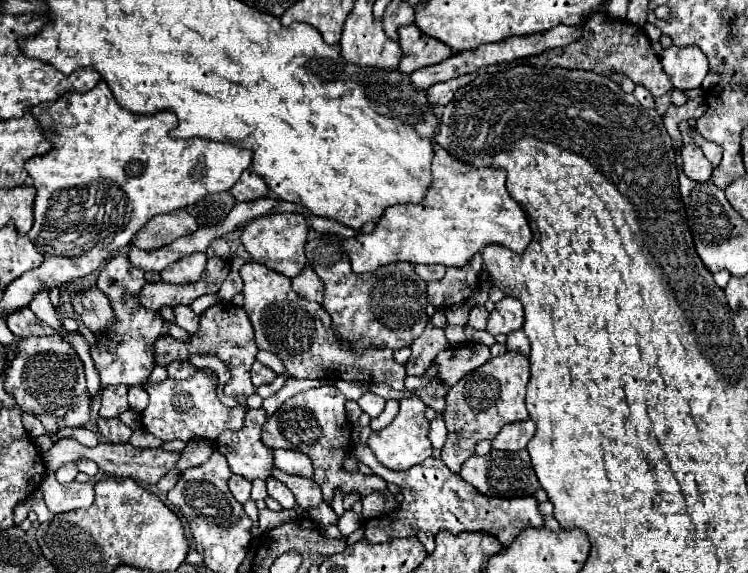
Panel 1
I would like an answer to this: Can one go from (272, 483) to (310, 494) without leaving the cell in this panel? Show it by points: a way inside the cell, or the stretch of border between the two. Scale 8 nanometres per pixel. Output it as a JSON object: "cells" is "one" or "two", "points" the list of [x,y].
{"cells":"two","points":[[272,477],[277,478],[277,480],[280,480],[281,482],[283,482],[283,484],[286,484],[291,489],[291,492],[295,495],[297,504]]}

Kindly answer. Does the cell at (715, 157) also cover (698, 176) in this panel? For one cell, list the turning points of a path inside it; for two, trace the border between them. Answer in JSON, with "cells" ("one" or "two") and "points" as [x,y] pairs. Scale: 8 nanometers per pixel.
{"cells":"two","points":[[691,140],[695,141],[701,147],[703,154],[707,157],[707,160],[709,160],[709,162],[711,162],[711,164],[714,167]]}

